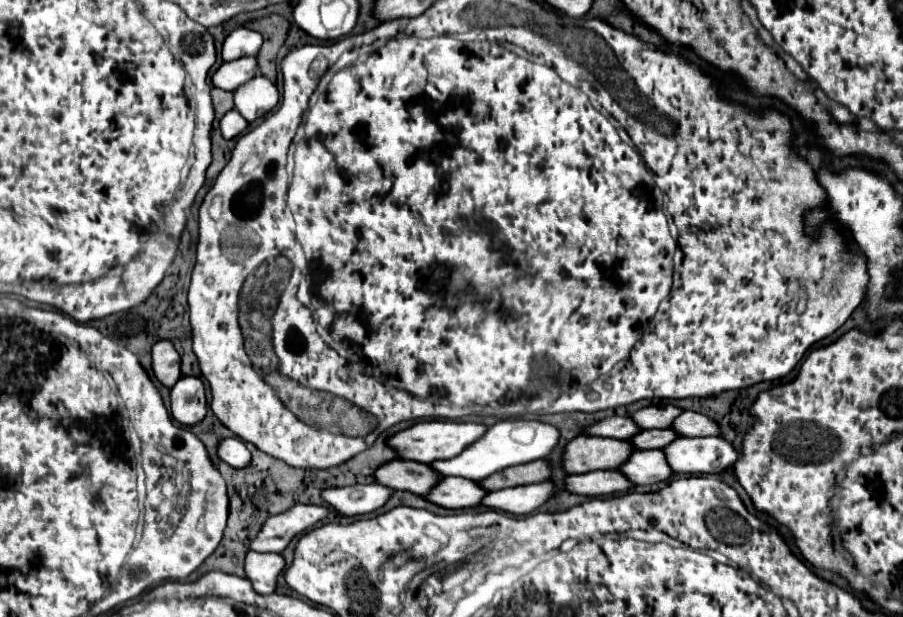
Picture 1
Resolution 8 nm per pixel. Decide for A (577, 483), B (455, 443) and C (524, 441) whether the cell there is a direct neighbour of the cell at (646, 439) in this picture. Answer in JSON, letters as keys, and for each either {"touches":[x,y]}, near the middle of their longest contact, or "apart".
{"A":"apart","B":"apart","C":"apart"}

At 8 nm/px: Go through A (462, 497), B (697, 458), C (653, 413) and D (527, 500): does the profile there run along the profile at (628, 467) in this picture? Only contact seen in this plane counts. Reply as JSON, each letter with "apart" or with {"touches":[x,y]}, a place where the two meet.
{"A":"apart","B":{"touches":[667,461]},"C":"apart","D":"apart"}

